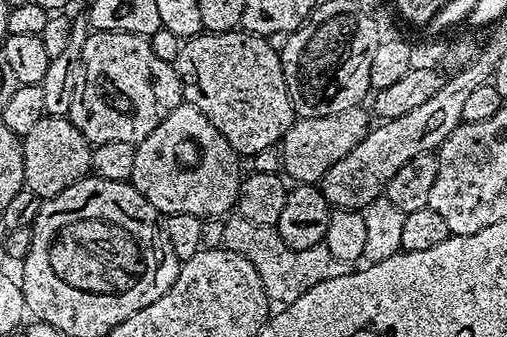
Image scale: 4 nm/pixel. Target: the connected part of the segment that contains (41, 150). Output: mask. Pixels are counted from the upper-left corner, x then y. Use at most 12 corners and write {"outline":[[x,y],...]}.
{"outline":[[64,116],[21,140],[25,187],[42,201],[91,172],[91,145]]}

